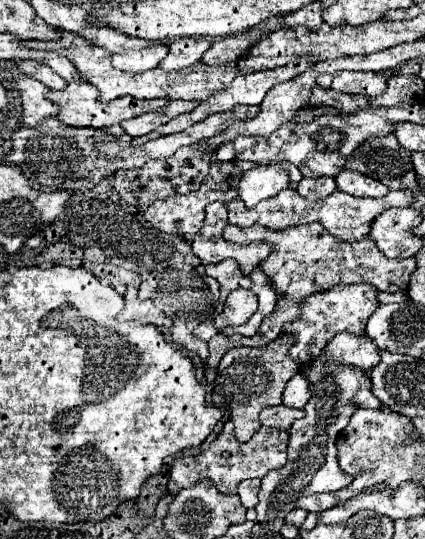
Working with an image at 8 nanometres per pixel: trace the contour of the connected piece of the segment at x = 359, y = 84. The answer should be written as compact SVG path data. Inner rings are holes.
M336 72L332 88L346 94L380 96L386 88L388 76L382 72Z

